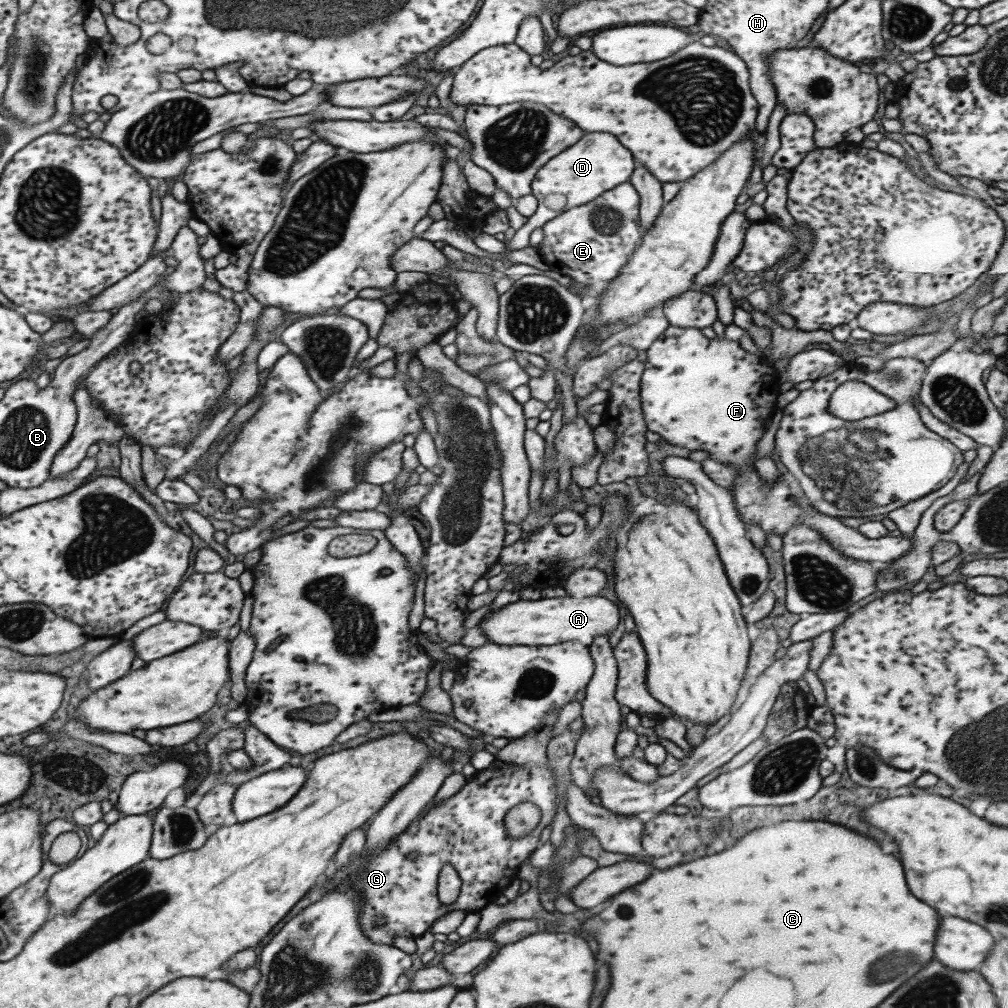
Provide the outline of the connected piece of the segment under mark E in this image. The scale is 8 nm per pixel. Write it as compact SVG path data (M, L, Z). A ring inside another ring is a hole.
M627 180L593 200L568 208L548 220L541 227L543 239L537 246L548 270L559 272L582 285L605 284L615 278L642 238L638 217L639 199Z

